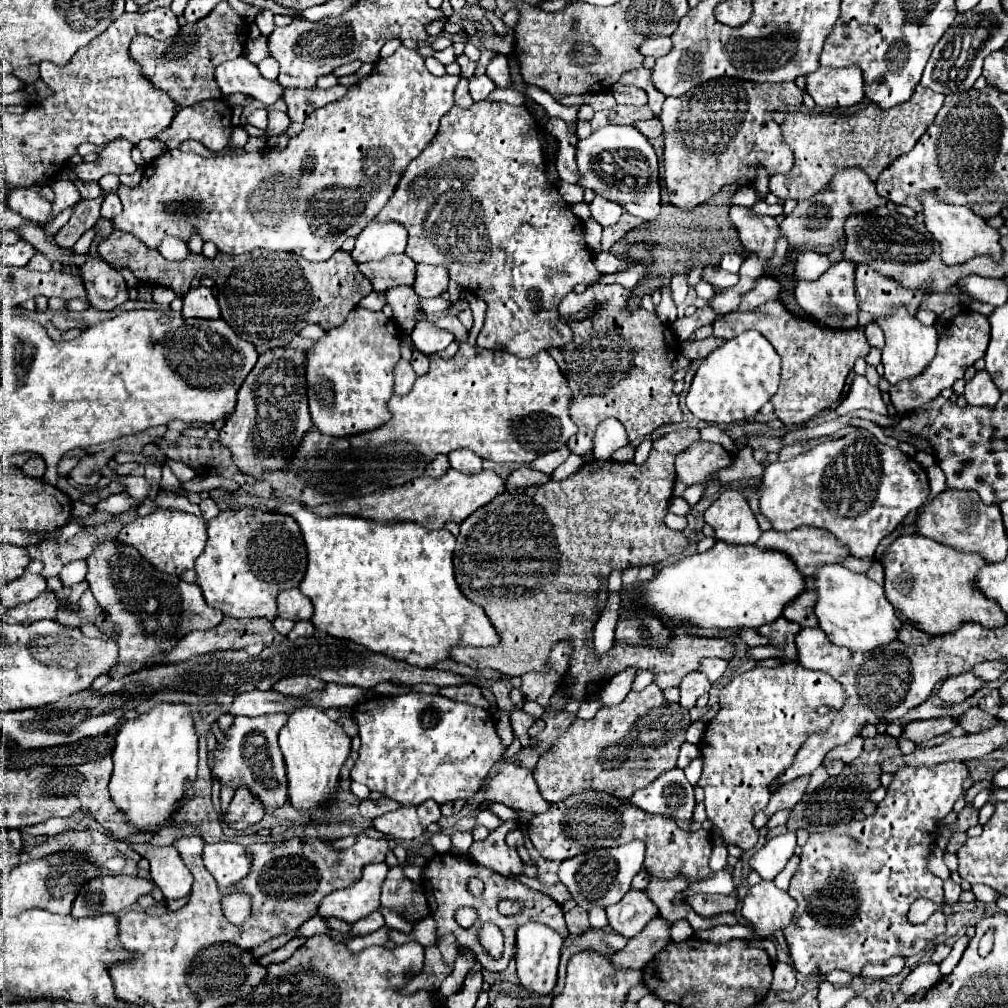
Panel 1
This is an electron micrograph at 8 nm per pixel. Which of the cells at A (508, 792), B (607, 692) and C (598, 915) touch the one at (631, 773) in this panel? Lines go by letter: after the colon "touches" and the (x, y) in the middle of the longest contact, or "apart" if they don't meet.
A: touches (539, 790)
B: touches (619, 702)
C: apart

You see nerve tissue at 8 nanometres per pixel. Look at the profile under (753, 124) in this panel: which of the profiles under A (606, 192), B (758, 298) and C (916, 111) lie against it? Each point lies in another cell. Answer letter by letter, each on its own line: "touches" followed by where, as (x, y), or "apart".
A: touches (660, 169)
B: apart
C: touches (789, 149)

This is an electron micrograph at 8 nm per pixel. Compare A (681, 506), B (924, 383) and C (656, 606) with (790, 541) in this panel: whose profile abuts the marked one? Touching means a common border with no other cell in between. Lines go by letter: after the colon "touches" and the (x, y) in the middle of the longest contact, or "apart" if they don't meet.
A: apart
B: apart
C: touches (786, 556)

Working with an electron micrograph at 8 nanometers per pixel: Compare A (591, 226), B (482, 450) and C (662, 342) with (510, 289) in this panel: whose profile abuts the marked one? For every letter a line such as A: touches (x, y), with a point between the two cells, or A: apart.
A: touches (585, 240)
B: touches (509, 351)
C: touches (572, 336)

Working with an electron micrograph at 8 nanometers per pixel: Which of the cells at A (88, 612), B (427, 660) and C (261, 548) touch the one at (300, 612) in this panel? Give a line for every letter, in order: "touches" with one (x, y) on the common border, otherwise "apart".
A: apart
B: touches (309, 599)
C: touches (282, 591)

